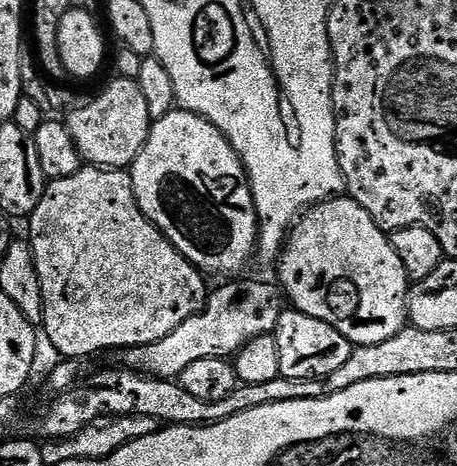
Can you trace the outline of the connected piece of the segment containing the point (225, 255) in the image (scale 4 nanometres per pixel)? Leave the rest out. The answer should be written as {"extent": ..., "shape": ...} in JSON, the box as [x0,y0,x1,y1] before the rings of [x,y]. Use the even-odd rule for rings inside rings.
{"extent":[130,109,258,277],"shape":[[[173,109],[166,117],[155,120],[148,134],[146,145],[142,149],[142,153],[138,153],[138,157],[132,162],[130,174],[132,176],[132,188],[144,216],[189,259],[192,266],[199,267],[201,272],[207,273],[209,276],[212,274],[224,275],[220,277],[232,277],[235,276],[232,275],[235,271],[240,271],[247,265],[248,258],[254,255],[258,247],[258,220],[254,197],[250,193],[248,175],[244,172],[244,166],[238,157],[238,153],[234,153],[234,149],[230,145],[228,138],[213,123],[206,121],[200,115],[195,115],[193,111],[185,111],[183,109]]]}

